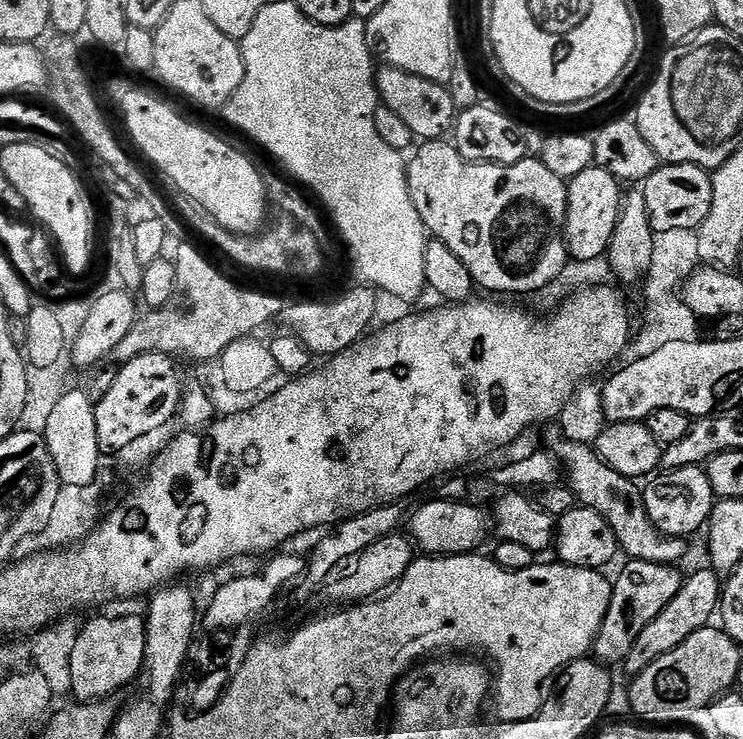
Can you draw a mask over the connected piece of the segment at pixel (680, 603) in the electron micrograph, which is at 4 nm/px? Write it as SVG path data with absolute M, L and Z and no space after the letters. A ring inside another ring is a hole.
M703 567L693 576L684 576L684 585L678 590L678 594L674 594L674 598L670 598L670 606L666 606L666 610L662 610L662 614L658 614L658 618L654 618L654 622L650 622L650 626L646 626L642 634L638 634L634 646L630 646L630 654L622 665L623 671L629 672L629 677L634 678L639 672L646 670L646 666L662 658L662 654L670 654L670 650L686 642L690 634L709 627L710 614L719 609L722 599L722 580L711 567Z

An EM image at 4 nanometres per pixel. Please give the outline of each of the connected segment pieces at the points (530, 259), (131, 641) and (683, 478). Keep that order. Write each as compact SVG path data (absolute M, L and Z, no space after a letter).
M430 140L421 143L419 146L421 148L418 149L419 147L417 147L415 151L411 153L411 156L413 155L412 160L410 156L410 159L406 164L406 171L408 174L408 193L414 202L414 210L418 210L418 214L422 218L422 222L424 223L425 228L428 229L429 233L431 233L435 239L442 241L443 244L445 244L445 246L447 246L447 248L449 248L451 252L456 255L456 257L458 257L458 259L462 262L462 266L466 266L466 270L470 273L470 275L472 275L473 281L475 281L479 287L481 284L482 287L489 288L489 290L492 291L489 293L492 294L500 294L496 292L540 292L547 286L547 284L554 283L555 280L563 274L564 267L566 267L567 264L570 264L568 247L564 241L564 223L566 222L566 206L568 205L568 186L562 178L558 178L558 174L553 174L551 170L546 170L546 166L541 162L541 160L539 160L539 158L525 158L523 160L519 160L516 164L477 164L470 160L464 160L462 158L462 154L457 150L455 143L452 142L445 142L444 140Z
M96 616L85 627L79 629L74 654L70 655L70 671L73 679L71 695L80 702L104 702L124 688L132 679L141 675L146 654L147 623L136 616Z
M703 467L683 468L651 477L643 485L644 509L652 525L664 536L689 538L707 525L717 495L710 486L710 478Z

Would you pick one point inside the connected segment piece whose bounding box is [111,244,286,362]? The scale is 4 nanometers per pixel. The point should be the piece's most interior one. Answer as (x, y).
(208, 312)

